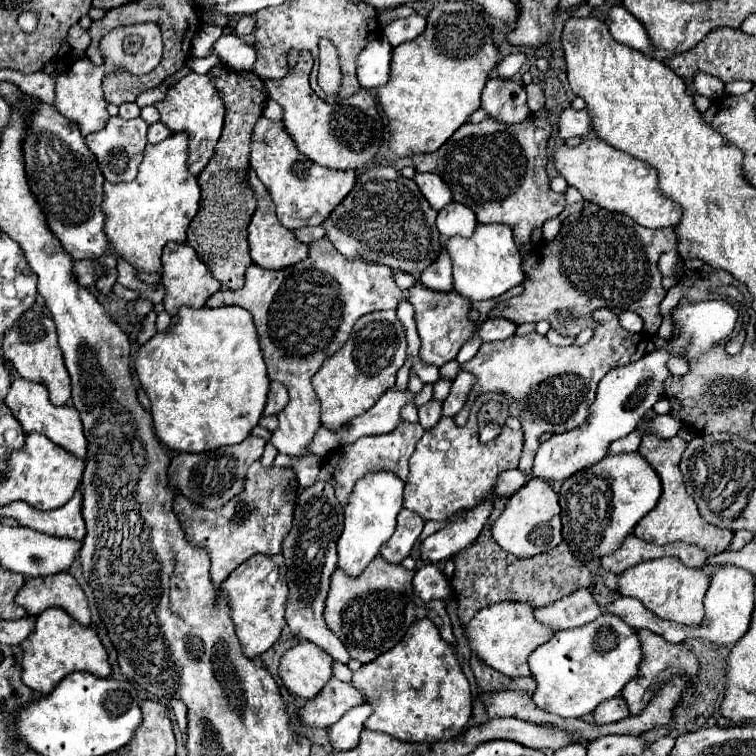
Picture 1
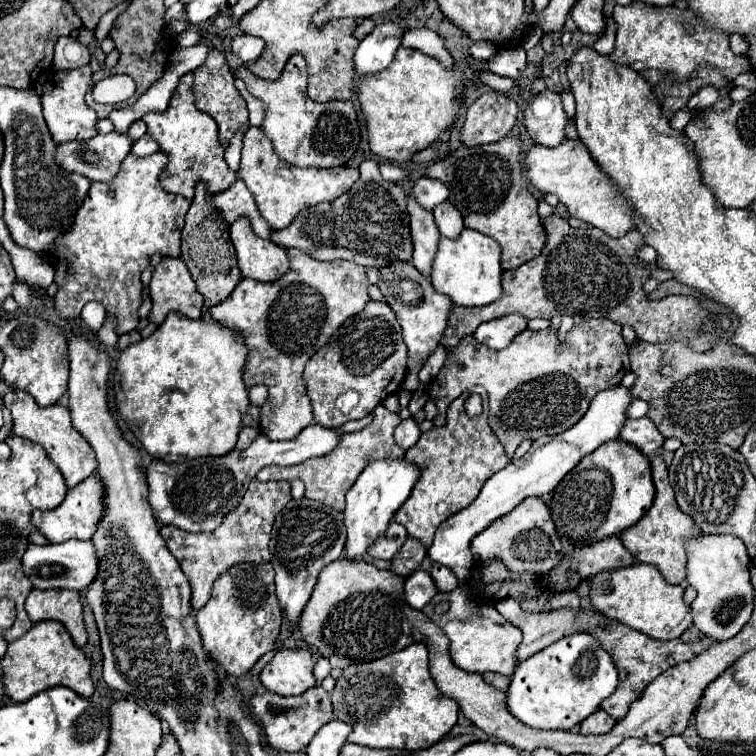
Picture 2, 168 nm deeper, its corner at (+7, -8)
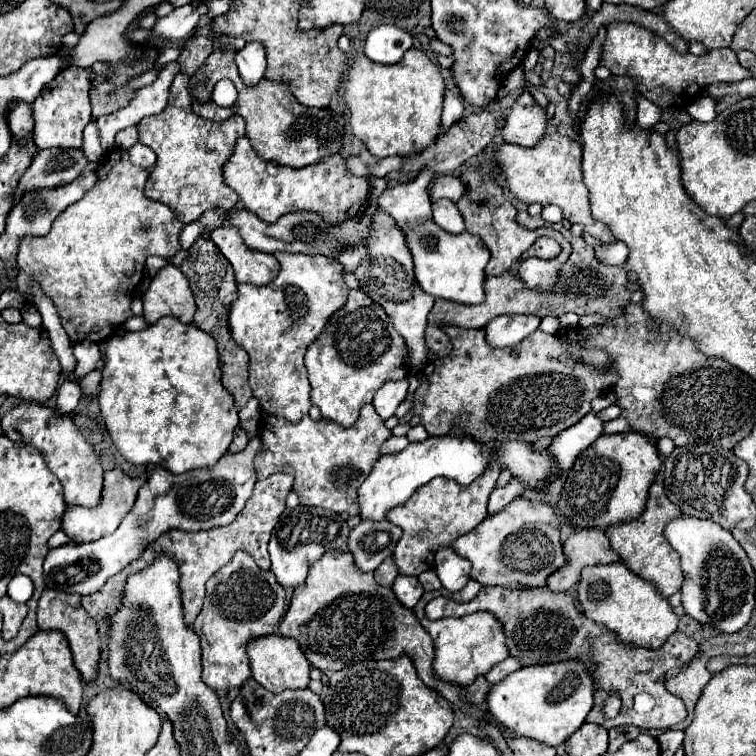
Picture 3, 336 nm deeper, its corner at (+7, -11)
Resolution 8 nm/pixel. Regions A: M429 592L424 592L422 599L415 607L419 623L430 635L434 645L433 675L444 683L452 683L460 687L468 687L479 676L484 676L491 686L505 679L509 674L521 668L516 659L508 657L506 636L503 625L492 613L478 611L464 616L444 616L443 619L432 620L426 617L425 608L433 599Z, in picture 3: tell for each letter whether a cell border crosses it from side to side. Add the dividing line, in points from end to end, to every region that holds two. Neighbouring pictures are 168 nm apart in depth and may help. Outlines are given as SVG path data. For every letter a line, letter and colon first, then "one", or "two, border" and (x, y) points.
A: two, border (507, 655), (495, 664), (483, 675)

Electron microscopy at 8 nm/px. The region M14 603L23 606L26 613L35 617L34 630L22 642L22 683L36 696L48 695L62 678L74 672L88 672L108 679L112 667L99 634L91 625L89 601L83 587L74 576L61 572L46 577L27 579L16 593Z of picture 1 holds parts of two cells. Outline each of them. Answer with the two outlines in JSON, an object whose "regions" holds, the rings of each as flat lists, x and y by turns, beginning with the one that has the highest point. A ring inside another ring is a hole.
{"regions":[[[67,572,27,579,16,593,14,603,23,606,32,617,37,617,47,608,57,607,62,608,82,627,91,625,91,611,85,591,75,577]],[[47,608,35,617,34,630,22,642,22,683,31,688,36,696,46,696,54,690,55,684,74,672,88,672,108,679,113,671,106,648,98,636,92,625,82,627,62,608]]]}

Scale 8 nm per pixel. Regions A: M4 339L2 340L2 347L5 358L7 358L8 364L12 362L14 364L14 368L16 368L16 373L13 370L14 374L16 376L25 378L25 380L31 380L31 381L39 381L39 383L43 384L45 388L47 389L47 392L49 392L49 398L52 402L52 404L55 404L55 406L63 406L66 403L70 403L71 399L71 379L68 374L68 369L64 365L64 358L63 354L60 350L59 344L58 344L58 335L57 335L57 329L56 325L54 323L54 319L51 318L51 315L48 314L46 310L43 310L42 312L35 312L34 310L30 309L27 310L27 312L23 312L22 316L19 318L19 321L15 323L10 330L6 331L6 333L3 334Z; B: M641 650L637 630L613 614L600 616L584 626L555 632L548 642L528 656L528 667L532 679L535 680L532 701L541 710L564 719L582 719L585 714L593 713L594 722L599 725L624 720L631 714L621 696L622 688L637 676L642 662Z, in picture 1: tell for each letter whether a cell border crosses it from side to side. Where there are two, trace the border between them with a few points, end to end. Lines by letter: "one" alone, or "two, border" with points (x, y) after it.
A: one
B: two, border (620, 695), (601, 702), (593, 712)

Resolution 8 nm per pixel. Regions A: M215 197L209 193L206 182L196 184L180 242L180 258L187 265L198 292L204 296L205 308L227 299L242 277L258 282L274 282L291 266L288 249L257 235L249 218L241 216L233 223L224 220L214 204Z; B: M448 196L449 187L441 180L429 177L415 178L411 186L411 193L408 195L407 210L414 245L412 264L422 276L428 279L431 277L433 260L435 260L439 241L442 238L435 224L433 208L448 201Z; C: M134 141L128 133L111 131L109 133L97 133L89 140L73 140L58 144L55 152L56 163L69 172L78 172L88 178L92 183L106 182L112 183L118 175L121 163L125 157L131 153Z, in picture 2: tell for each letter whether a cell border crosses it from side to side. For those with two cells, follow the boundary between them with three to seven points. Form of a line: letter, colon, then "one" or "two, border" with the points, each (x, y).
A: two, border (230, 223), (230, 239), (234, 248), (238, 270), (242, 276)
B: two, border (409, 195), (421, 206), (432, 211)
C: one

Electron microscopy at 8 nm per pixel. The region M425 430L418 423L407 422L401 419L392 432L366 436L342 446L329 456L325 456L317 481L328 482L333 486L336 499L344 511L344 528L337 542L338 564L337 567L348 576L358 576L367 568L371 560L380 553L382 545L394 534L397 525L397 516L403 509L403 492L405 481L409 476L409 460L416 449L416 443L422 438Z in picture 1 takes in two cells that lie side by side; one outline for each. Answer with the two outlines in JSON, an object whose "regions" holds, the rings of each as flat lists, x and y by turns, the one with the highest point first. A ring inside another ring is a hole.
{"regions":[[[401,419,392,432,358,438,329,456,325,456,316,480,328,482,333,486,336,499,342,507,348,505,356,481,366,474,378,472,378,470,391,470,396,476,406,481,409,476,410,457,414,454,416,443,422,438,424,432,420,424]],[[378,470,356,481,344,511,344,528,337,542,337,567,348,576,358,576,380,553,382,545,394,534,397,516,403,509,405,480,391,470]]]}

